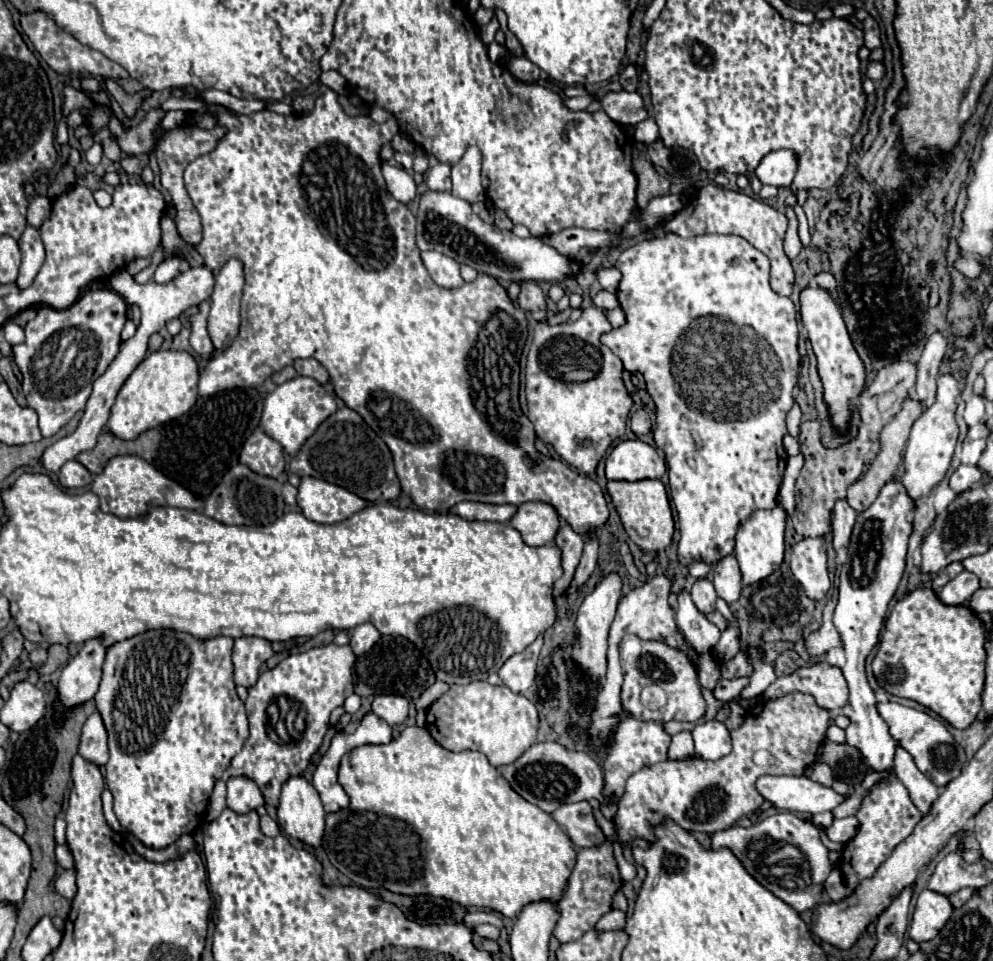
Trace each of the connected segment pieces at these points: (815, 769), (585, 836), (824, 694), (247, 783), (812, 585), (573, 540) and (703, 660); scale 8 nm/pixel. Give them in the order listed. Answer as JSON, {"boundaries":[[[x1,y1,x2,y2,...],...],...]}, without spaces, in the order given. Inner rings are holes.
{"boundaries":[[[816,762,812,766,812,776,810,778,816,780,816,782,820,782,820,784,824,784,824,786,832,786,832,780,834,780,832,768,826,762]],[[588,802,564,804,552,814,552,818,568,832,576,848,592,848,606,842,606,836,596,824]],[[826,662,798,668,788,676,776,678,764,692,766,698,780,698,788,692,804,692,816,698,816,704,824,710,842,708,848,702,848,684,842,670]],[[244,776,228,780,226,786,228,786,228,808,234,810,236,814,246,814,264,804,260,788]],[[802,538,792,550,790,570,810,600,822,600,832,586,828,576,828,554,824,540]],[[562,522,554,542,562,550,562,570,564,570,562,578,558,578,552,586,552,598,558,598,568,588,568,584,574,576,576,564,580,562,580,556,582,556,582,550,584,550,584,540,582,540,582,536,572,532,572,528,568,524]],[[710,652,701,654,696,661,699,681,702,687,713,690,721,678,719,666]]]}

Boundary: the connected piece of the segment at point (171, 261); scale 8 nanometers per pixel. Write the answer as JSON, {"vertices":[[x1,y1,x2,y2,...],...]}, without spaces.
{"vertices":[[170,256,166,258,154,272,154,282,158,284,166,284,170,280,174,280,178,274,180,274,180,264,182,264,182,258,178,256]]}

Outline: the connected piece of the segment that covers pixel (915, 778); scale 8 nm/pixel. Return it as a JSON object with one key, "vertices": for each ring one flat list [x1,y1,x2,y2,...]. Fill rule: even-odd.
{"vertices":[[896,742,896,754,894,754,894,766,892,766,894,774,898,776,898,780,908,788,912,802,916,804,916,808,926,814,930,804,938,798,940,790,932,784,932,780,928,780,928,776,924,776,912,756]]}

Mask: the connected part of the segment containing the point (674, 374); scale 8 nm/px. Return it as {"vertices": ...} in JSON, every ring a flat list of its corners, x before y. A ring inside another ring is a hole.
{"vertices":[[664,234,664,236,652,236,636,242,634,246,626,248,620,258,616,260,616,268,622,272,622,280,618,286,618,300,626,314,626,324,622,328,616,328,608,334,604,334,600,340,624,362,626,370,636,370,644,376,646,388,656,404,656,423,653,429,653,438,656,446,664,452,668,474,670,474,670,496,678,512,678,524,680,524,680,544,678,544,678,558,684,566,692,562,706,562,708,566,714,566,720,558,730,556,734,550,734,536,742,520,746,520,752,512,760,508,774,508,782,474,786,468,786,452,782,446,782,436,786,430,786,414,794,406,794,388,798,384,798,326,796,326,796,308,790,298,778,296,770,284,768,284,768,258,758,252,752,244,748,244,740,236,722,236,722,234,704,234,694,238,680,238,678,234],[712,322,720,322,714,326]]}

